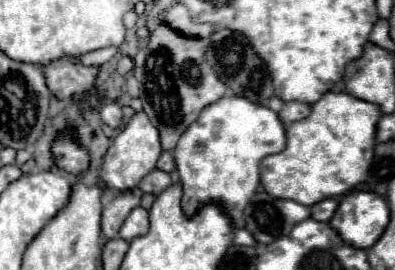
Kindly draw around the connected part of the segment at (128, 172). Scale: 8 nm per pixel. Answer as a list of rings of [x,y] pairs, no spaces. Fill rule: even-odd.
[[[137,112],[131,118],[131,122],[127,124],[127,128],[113,140],[113,144],[109,146],[109,150],[105,154],[103,180],[105,180],[107,188],[117,190],[117,192],[137,190],[143,176],[147,176],[149,172],[155,170],[155,164],[157,164],[159,156],[161,156],[161,144],[159,144],[157,128],[153,128],[149,124],[149,118],[145,116],[145,112]]]

